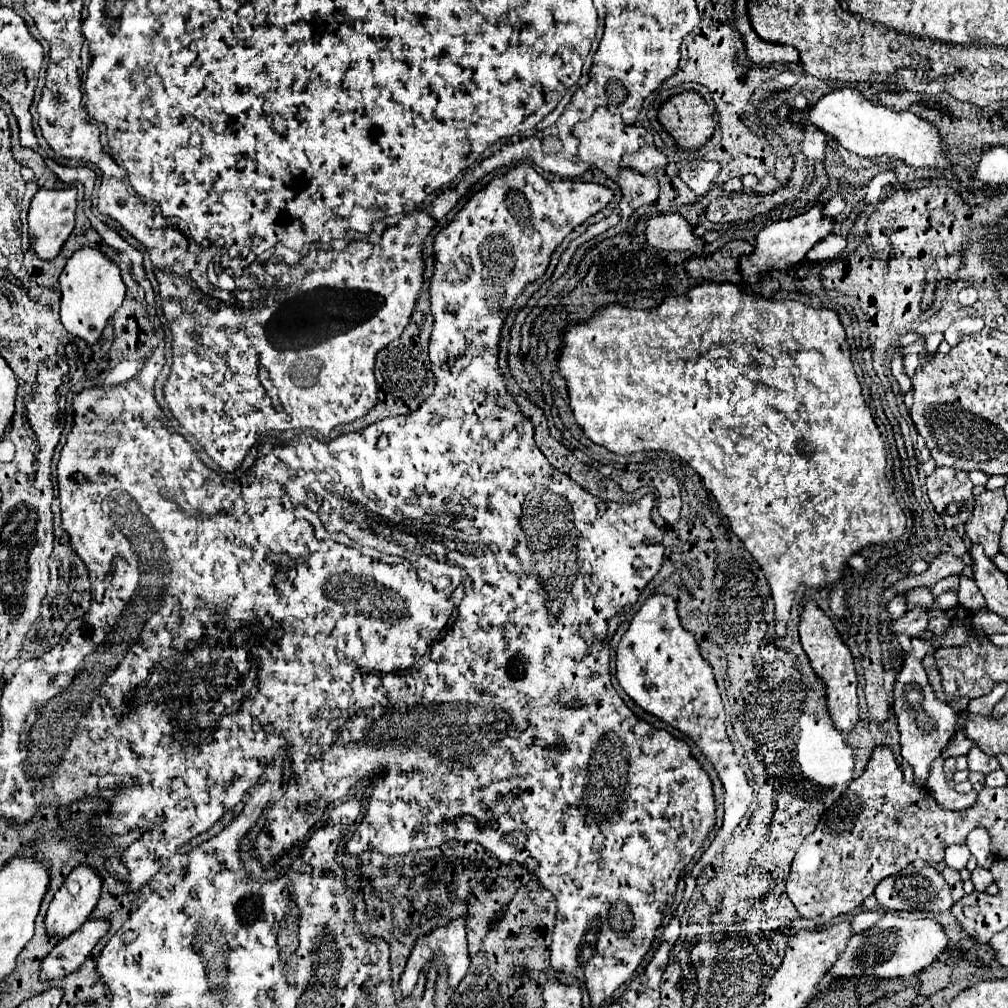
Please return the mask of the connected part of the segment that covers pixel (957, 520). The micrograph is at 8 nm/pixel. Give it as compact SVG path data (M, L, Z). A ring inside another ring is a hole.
M953 466L935 468L933 474L927 476L925 484L927 484L929 500L933 502L937 514L943 518L943 522L949 530L959 530L963 524L967 524L971 520L971 510L975 508L975 496L973 496L973 482L969 478L969 472L955 470Z

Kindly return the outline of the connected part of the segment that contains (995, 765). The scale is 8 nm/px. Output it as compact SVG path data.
M973 746L969 750L967 758L969 758L969 770L977 770L977 772L983 772L983 774L989 774L989 772L1001 768L1001 764L999 764L999 760L995 756L989 756L989 754L985 756L983 750L977 750L977 746Z

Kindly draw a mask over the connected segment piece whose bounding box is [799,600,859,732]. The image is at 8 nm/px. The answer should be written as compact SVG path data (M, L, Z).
M807 600L803 606L799 634L801 634L801 646L811 662L813 672L825 684L827 710L829 710L829 716L835 724L835 728L839 728L839 732L851 732L859 720L859 716L857 716L859 708L857 708L857 692L855 692L857 674L855 674L853 656L851 656L849 648L843 644L833 620L829 616L825 616L823 610L811 600Z

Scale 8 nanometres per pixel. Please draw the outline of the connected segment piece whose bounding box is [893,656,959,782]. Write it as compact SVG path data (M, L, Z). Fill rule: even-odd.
M907 656L903 670L897 676L893 696L895 696L893 712L897 718L899 732L901 732L901 756L913 766L915 780L925 782L931 762L937 756L941 756L943 748L949 744L951 736L955 734L959 714L949 706L949 702L943 702L935 696L921 660L917 660L913 656Z

